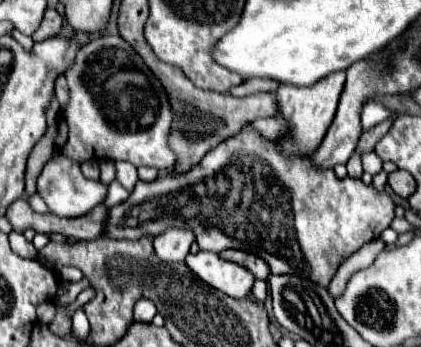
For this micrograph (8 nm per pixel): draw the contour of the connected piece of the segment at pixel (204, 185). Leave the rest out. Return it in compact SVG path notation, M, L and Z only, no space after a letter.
M241 131L239 135L235 137L229 137L225 141L221 141L215 149L211 149L199 165L195 165L189 173L181 175L181 177L163 177L163 179L155 179L151 183L143 183L143 181L137 181L135 189L131 191L129 199L121 205L115 205L111 207L111 219L107 219L107 235L103 237L109 237L109 239L139 239L143 235L159 235L163 229L167 227L189 227L195 231L197 235L197 245L201 251L215 251L215 253L221 253L225 249L245 249L245 251L251 251L259 257L263 257L269 267L271 267L271 273L275 275L299 275L303 279L309 279L313 283L319 283L321 287L327 287L331 283L331 279L335 277L339 265L343 259L347 259L351 253L355 253L357 249L361 249L365 243L377 239L381 235L383 229L387 229L395 217L395 203L393 199L389 197L389 193L379 193L373 189L373 185L365 185L361 179L353 179L353 177L345 177L345 179L337 179L335 173L331 169L327 171L317 171L309 157L293 157L293 159L285 159L279 149L275 149L275 145L271 141L265 141L257 131Z

